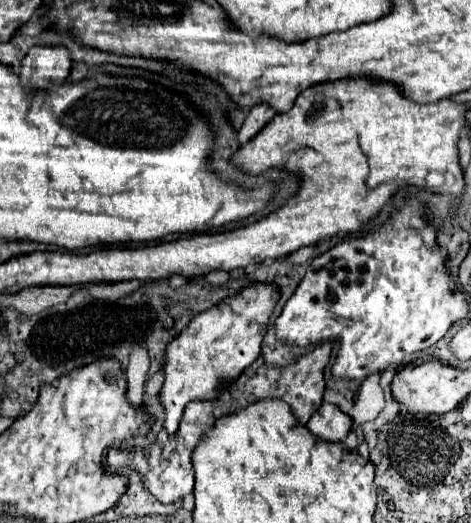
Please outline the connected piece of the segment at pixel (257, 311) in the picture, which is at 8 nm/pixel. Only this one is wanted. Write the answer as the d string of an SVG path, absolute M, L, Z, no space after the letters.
M254 283L242 289L238 295L226 297L220 305L198 313L190 325L168 345L162 365L164 385L160 389L160 401L166 411L164 429L168 435L178 431L186 403L196 399L214 399L248 365L256 361L260 355L264 325L268 327L276 301L278 289L274 289L274 285Z

